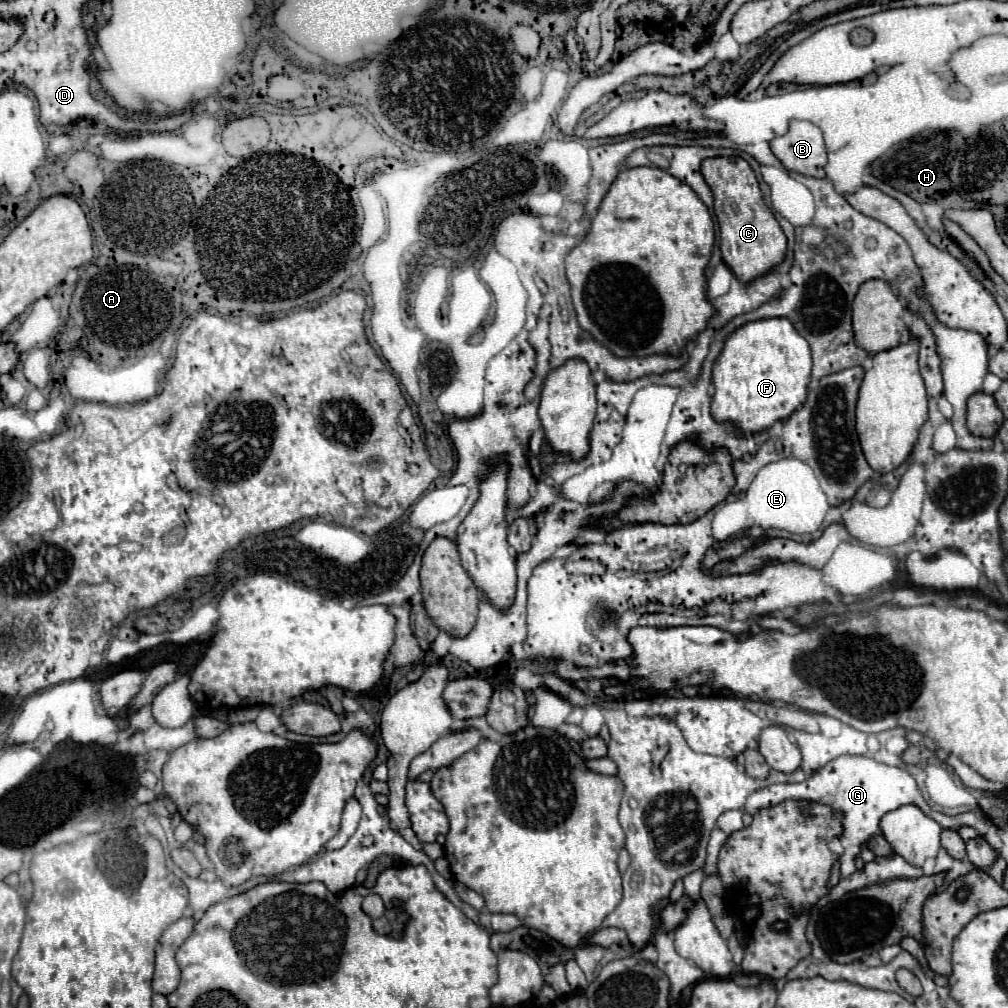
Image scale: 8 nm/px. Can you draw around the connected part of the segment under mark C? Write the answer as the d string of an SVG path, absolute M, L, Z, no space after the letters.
M739 156L709 158L701 166L701 174L715 196L715 216L719 222L723 262L743 284L749 284L755 278L771 272L785 258L787 238L773 212L767 208L751 166Z

